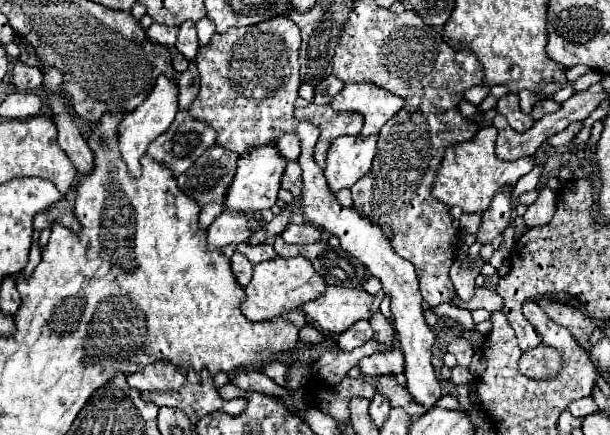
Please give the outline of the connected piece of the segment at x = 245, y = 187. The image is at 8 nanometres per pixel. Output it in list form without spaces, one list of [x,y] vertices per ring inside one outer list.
[[[276,143],[254,147],[254,151],[250,151],[250,155],[242,155],[238,159],[236,177],[226,195],[226,209],[236,211],[236,213],[246,213],[246,211],[256,213],[262,209],[270,209],[278,199],[280,179],[282,179],[282,171],[286,169],[286,163],[288,161],[280,155]]]

